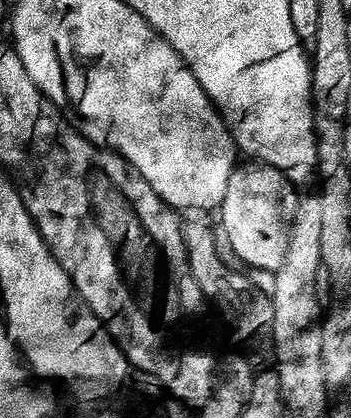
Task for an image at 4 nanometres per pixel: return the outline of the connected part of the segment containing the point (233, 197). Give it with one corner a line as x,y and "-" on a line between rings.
258,162
243,163
232,172
217,215
223,223
223,236
227,239
232,254
237,259
244,260
247,268
274,272
281,266
281,262
285,262
285,252
289,250
297,195
291,189
294,188
292,181
276,168

